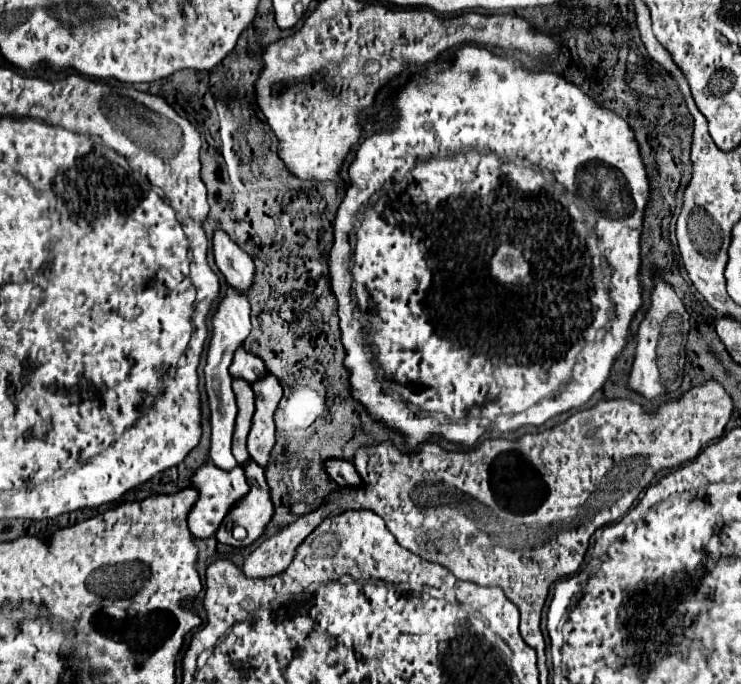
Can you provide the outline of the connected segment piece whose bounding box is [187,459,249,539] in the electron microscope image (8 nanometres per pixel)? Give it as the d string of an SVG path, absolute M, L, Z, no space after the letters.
M205 459L197 469L195 473L191 475L191 487L195 487L195 491L199 493L195 505L191 507L187 519L189 519L189 531L199 537L199 539L205 539L205 537L211 537L219 523L223 521L223 517L227 515L227 511L231 509L231 505L235 501L239 501L247 491L249 491L249 485L247 485L247 479L245 479L245 473L241 467L235 467L231 471L223 471L219 467L213 465L213 461Z

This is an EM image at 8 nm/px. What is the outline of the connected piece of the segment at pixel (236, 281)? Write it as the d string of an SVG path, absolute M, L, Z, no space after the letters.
M223 229L213 233L213 255L219 271L225 275L227 283L239 291L247 291L255 273L253 259L233 243Z

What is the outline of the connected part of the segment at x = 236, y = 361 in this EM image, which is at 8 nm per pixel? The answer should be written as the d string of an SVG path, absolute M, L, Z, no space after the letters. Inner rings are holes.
M243 345L235 351L235 357L233 357L233 363L229 367L229 373L233 377L243 377L245 381L253 383L257 381L259 377L263 377L267 371L265 371L265 365L263 365L263 359L261 357L255 357L253 353L247 353L243 349Z

